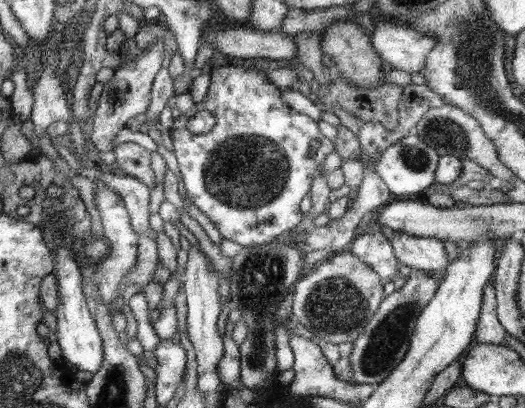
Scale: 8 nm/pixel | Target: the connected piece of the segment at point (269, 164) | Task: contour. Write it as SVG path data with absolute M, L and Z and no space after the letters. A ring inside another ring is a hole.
M233 63L215 67L210 76L207 98L184 114L176 113L169 130L174 144L173 157L178 160L178 172L183 178L186 196L215 224L222 238L242 247L267 244L282 234L288 234L304 220L301 202L311 192L315 176L335 146L319 131L318 122L283 102L281 89L263 71ZM200 110L208 110L217 118L215 126L207 134L193 134L186 127L189 118ZM313 140L319 140L319 148L309 157Z

